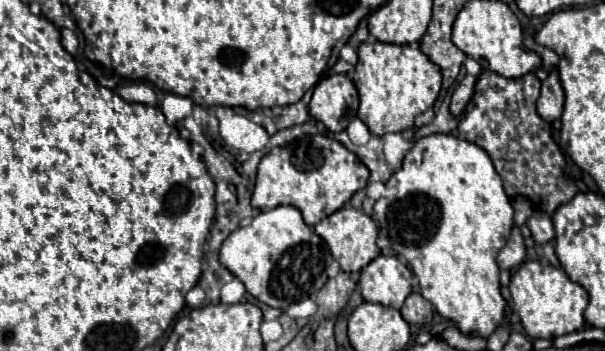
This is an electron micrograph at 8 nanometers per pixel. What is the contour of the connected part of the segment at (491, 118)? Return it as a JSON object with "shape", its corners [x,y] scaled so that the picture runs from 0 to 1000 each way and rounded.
{"shape":[[[798,199],[785,245],[782,296],[762,325],[755,370],[759,393],[788,410],[808,439],[818,484],[831,507],[841,564],[868,558],[884,593],[914,610],[924,581],[940,575],[954,553],[954,530],[931,496],[934,450],[914,393],[911,353],[884,313],[888,279],[891,228],[881,205],[861,222],[831,222],[818,205]]]}

